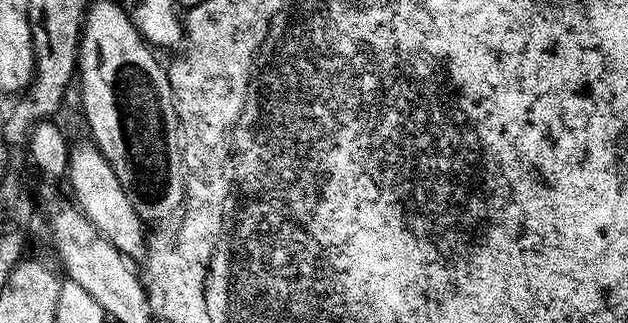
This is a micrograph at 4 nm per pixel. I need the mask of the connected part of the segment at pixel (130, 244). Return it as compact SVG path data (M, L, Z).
M85 139L71 146L68 154L68 172L66 182L76 196L75 208L84 214L86 220L94 223L94 227L112 245L117 253L129 258L143 258L146 253L144 245L145 222L140 220L138 211L126 199L126 191L122 191L122 183L118 183L118 175L114 175L114 167L102 155L102 151L91 140Z

